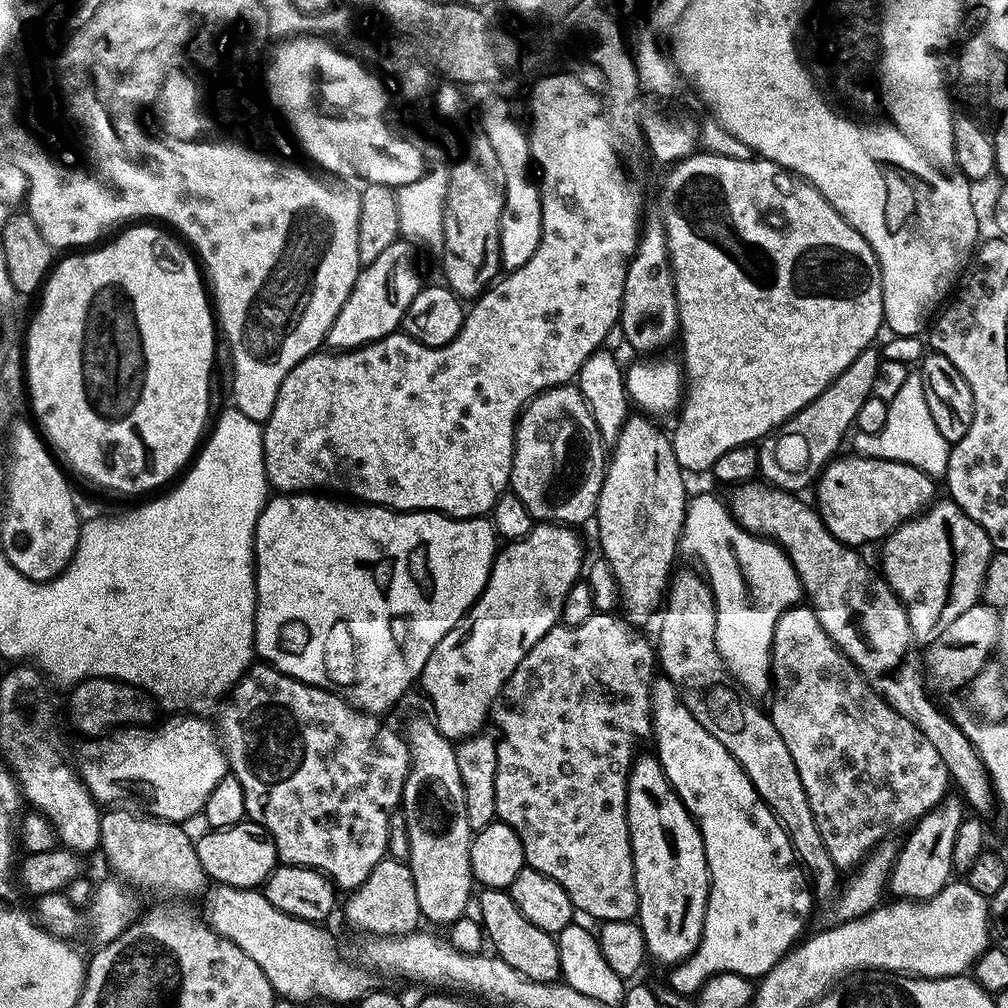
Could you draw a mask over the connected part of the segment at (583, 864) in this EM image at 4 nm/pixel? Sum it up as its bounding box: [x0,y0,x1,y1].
[496,614,658,924]

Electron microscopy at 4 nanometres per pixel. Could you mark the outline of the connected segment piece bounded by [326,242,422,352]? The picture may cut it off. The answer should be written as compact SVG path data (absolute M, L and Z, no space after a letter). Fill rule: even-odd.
M398 242L394 246L390 246L390 250L384 251L378 257L378 262L367 265L361 271L346 306L342 306L342 314L338 314L338 322L334 322L334 326L328 331L326 344L329 349L351 352L354 348L365 348L367 344L373 344L387 336L397 335L401 331L406 310L410 310L410 302L414 302L414 298L418 298L422 287L415 251L417 252L417 249L411 243Z

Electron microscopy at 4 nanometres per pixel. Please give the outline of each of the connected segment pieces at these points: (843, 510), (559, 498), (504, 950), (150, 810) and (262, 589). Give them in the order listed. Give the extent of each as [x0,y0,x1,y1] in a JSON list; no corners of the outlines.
[[815,454,937,549],[510,387,606,526],[478,888,561,983],[78,716,230,825],[256,494,498,714]]

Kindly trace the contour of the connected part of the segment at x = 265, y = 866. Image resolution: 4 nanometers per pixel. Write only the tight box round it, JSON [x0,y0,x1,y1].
[196,822,278,889]

